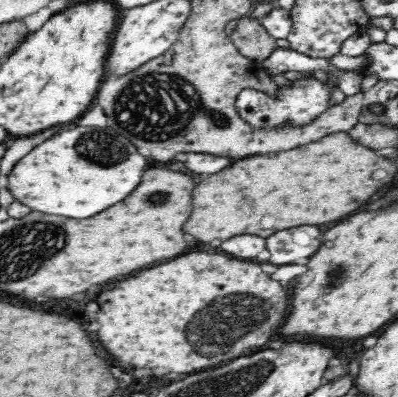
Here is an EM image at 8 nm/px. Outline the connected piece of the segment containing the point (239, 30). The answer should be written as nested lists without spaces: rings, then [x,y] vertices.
[[[245,16],[234,26],[229,38],[250,60],[261,63],[278,48],[276,39],[263,27],[259,19]]]

